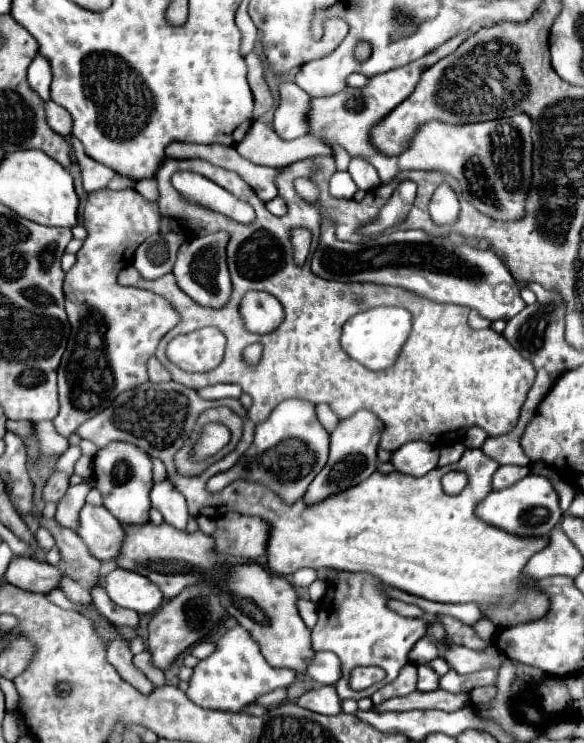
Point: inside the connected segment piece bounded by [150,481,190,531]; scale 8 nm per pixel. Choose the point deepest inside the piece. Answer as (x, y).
(165, 498)

